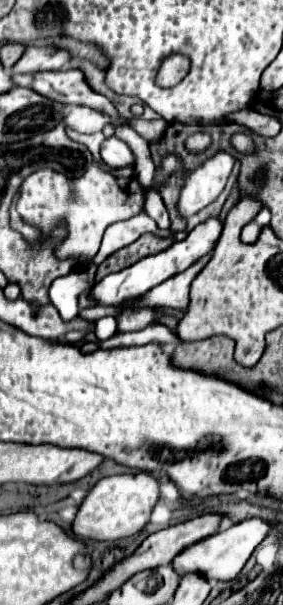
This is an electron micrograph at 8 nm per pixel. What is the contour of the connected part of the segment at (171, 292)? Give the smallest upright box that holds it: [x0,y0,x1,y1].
[131,252,211,310]

